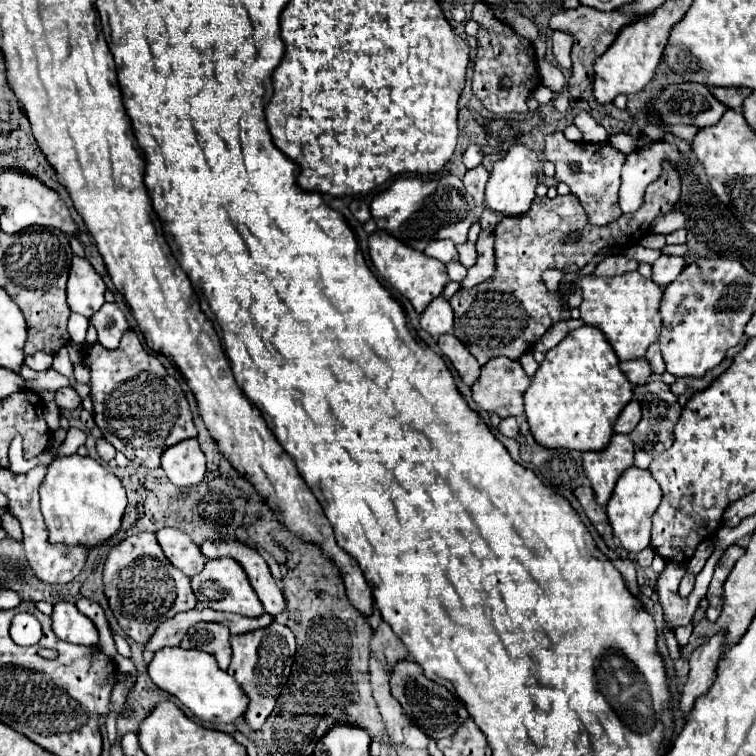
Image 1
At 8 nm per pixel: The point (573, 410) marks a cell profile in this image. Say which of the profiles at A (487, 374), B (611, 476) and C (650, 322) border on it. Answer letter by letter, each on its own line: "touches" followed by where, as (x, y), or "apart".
A: touches (523, 397)
B: touches (600, 449)
C: touches (605, 339)

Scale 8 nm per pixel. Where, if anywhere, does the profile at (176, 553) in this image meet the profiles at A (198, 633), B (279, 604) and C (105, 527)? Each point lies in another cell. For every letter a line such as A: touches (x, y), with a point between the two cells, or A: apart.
A: apart
B: touches (203, 553)
C: apart

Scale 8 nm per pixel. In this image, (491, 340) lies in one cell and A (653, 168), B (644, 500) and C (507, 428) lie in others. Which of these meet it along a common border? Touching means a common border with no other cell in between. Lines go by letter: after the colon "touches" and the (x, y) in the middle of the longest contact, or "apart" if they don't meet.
A: touches (651, 183)
B: apart
C: apart

